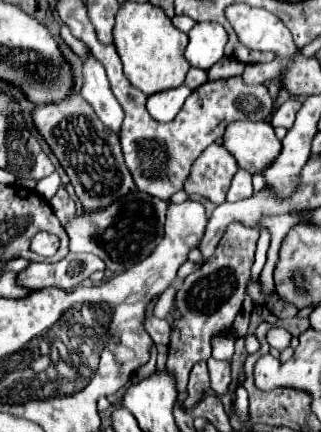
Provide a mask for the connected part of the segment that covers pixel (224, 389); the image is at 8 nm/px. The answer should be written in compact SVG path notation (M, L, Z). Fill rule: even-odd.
M208 359L208 369L210 369L210 379L212 379L212 391L216 395L226 395L230 393L230 383L232 383L232 373L230 373L230 363L228 361L216 361Z

